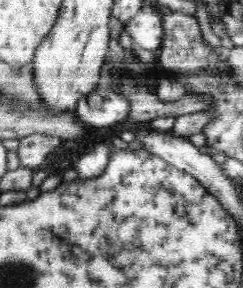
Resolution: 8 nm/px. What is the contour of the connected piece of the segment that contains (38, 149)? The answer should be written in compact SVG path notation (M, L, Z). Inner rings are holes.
M31 134L19 139L18 147L19 166L35 168L45 162L49 154L60 146L62 140L47 134Z

